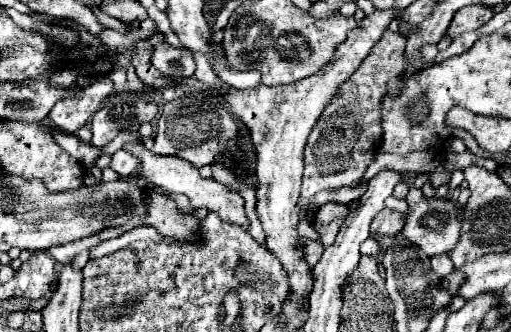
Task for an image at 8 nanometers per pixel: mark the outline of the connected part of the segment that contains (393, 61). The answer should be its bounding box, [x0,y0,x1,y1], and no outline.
[304,29,408,199]

